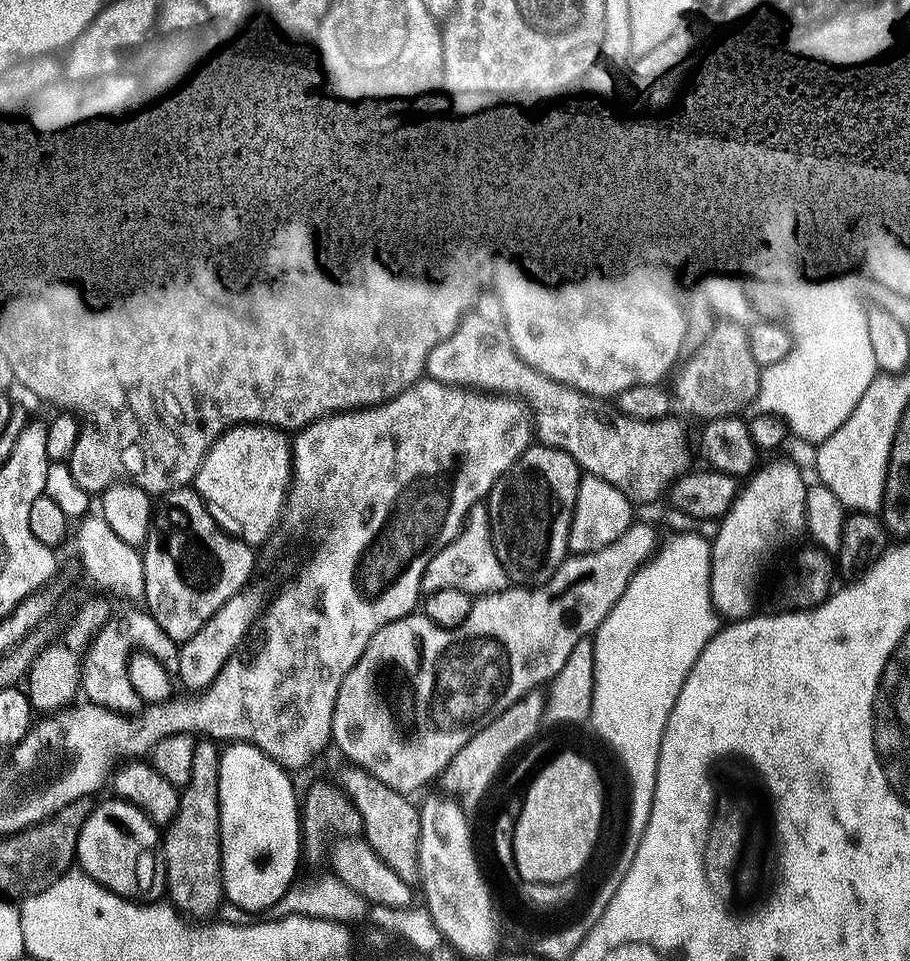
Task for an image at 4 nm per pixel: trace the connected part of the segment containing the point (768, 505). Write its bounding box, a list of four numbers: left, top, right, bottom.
[710,460,806,621]

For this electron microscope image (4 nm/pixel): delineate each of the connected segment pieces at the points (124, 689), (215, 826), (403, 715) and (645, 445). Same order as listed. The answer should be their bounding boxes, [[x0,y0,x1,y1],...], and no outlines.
[[81,610,179,715],[162,741,224,922],[332,522,658,794],[424,311,689,505]]

